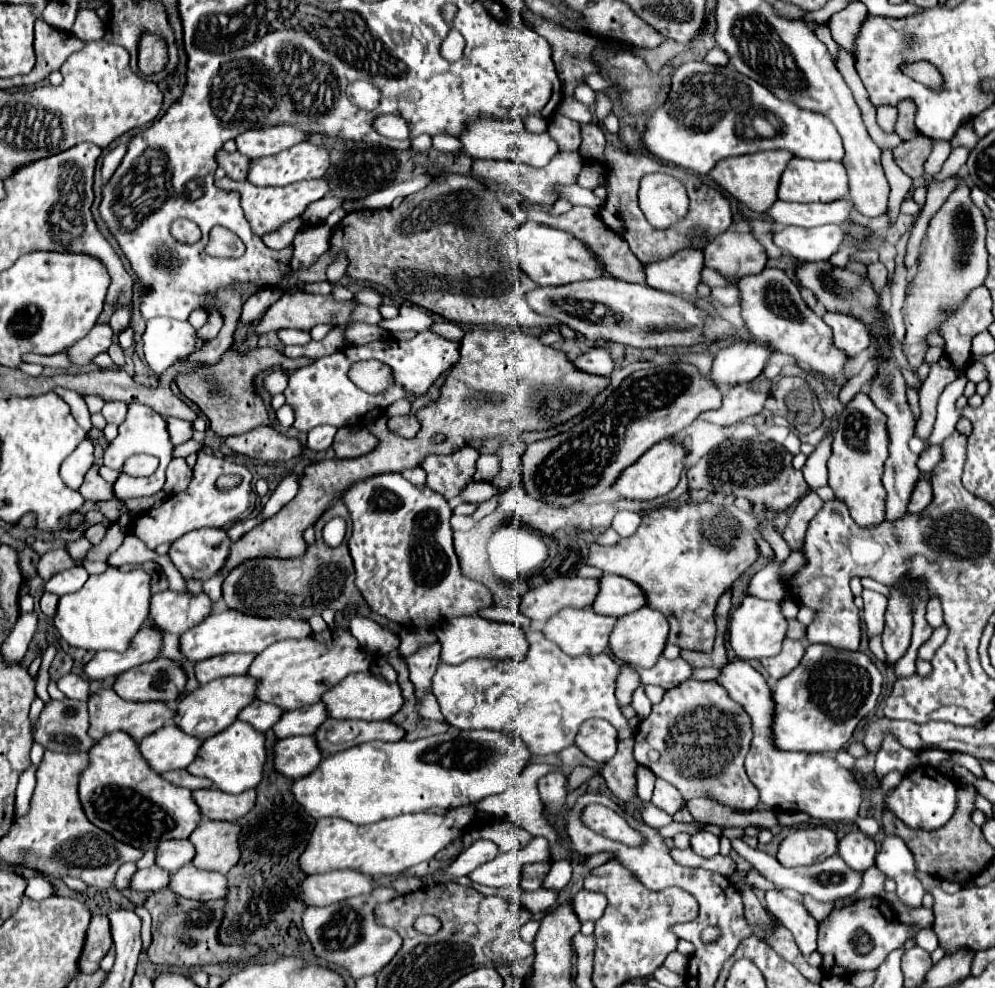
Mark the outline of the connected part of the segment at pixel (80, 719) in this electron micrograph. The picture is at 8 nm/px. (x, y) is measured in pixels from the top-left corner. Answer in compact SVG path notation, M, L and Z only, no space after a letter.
M51 699L33 725L33 739L47 751L87 753L87 749L91 749L95 743L91 737L87 737L87 725L85 701Z

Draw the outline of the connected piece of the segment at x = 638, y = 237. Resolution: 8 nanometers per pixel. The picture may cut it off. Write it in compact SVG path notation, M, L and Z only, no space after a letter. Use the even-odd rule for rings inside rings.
M611 145L605 147L605 155L607 159L613 163L613 165L607 165L607 175L609 175L609 197L607 197L607 203L603 205L603 209L599 211L599 217L603 219L603 223L617 235L621 235L631 251L635 253L635 257L643 264L655 263L655 261L661 261L661 259L669 259L673 253L681 251L683 249L689 249L691 245L701 245L701 247L707 247L717 235L725 233L729 229L729 225L733 223L733 215L731 215L731 205L729 201L723 197L723 193L719 189L715 189L713 185L705 185L697 175L693 173L687 173L679 167L673 167L673 165L665 165L649 155L633 155L633 153L623 153ZM655 171L661 171L661 173L667 173L667 175L673 175L677 177L687 193L689 193L689 211L685 218L675 225L667 228L667 231L657 231L653 229L647 219L641 215L639 211L639 205L637 205L637 189L639 189L639 181L643 175L647 173L655 173Z

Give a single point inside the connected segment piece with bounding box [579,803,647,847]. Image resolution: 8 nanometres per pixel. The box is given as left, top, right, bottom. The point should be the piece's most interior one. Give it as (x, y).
(602, 820)

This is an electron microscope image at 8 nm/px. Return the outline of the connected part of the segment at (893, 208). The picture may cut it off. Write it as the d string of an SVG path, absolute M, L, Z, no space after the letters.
M883 151L881 163L883 163L883 169L885 169L887 181L891 185L891 193L889 193L889 215L891 215L891 221L895 221L897 215L899 215L899 205L907 197L907 193L909 193L909 189L913 185L913 179L895 165L891 151Z

